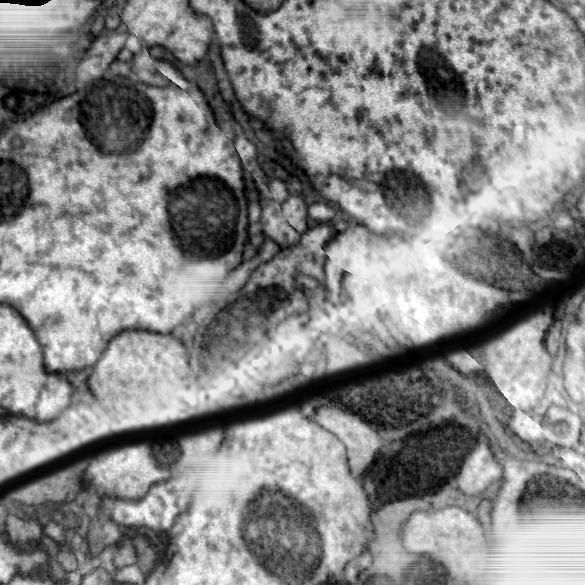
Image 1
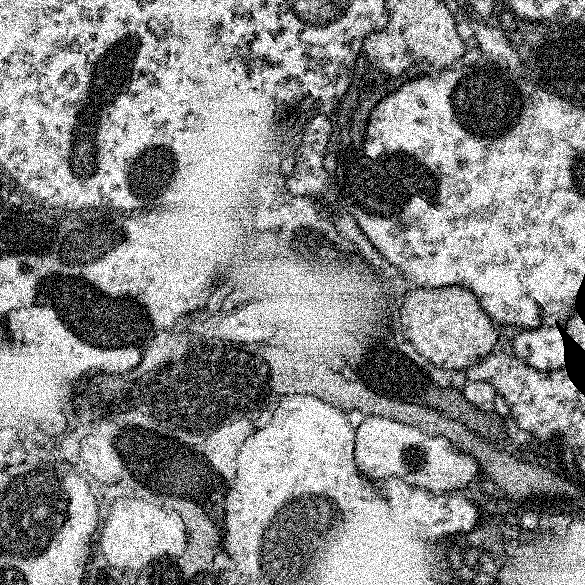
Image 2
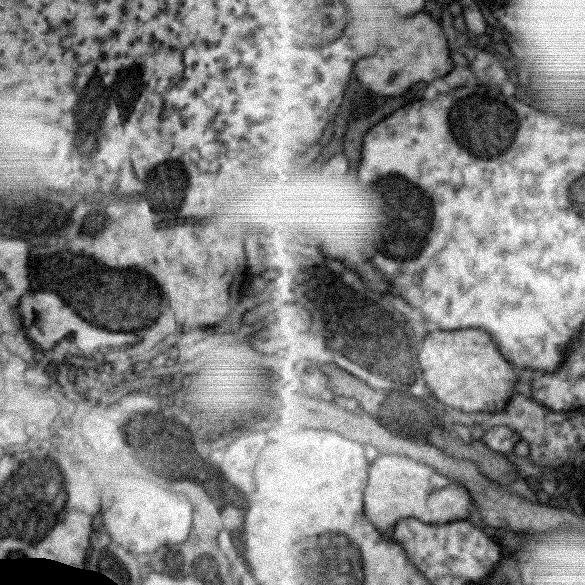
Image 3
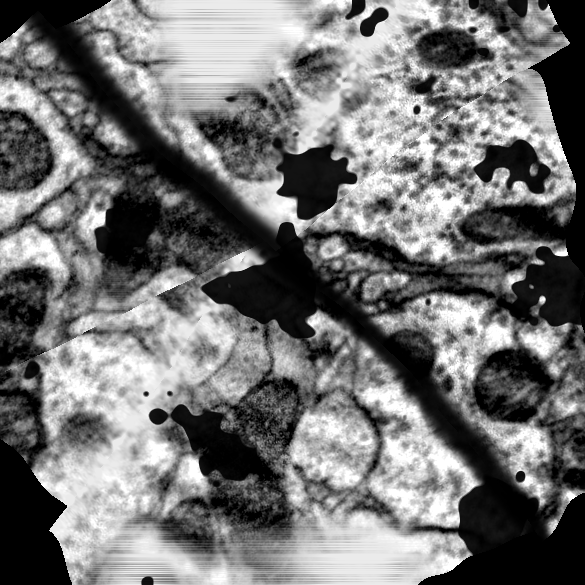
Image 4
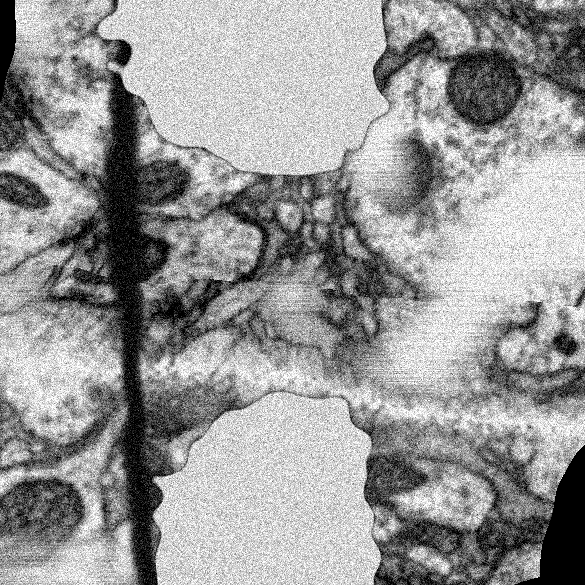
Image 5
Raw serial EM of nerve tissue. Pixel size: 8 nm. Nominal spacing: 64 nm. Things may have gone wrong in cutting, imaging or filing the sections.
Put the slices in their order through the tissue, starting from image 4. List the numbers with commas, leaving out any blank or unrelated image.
4, 5, 1, 2, 3

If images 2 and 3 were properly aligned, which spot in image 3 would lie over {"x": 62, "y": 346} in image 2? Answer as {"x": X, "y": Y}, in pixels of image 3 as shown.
{"x": 68, "y": 328}

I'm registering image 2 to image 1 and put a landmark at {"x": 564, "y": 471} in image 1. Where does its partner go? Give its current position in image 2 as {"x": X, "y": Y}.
{"x": 25, "y": 463}

